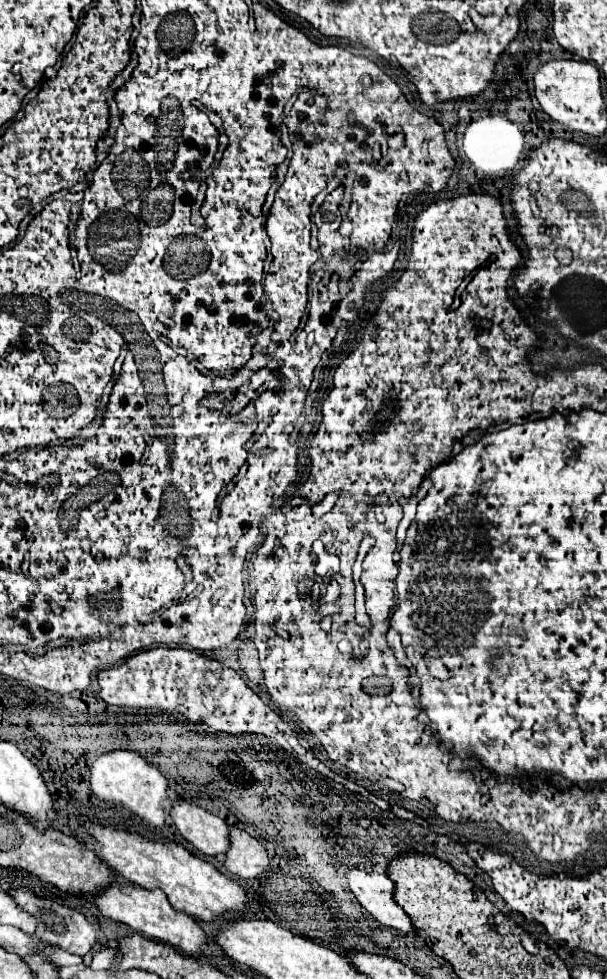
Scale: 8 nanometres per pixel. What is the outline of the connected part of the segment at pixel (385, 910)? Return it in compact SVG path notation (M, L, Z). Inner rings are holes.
M350 869L348 885L362 907L366 907L366 911L374 915L382 925L390 925L398 931L416 933L412 919L394 901L394 881L390 877L361 869Z

